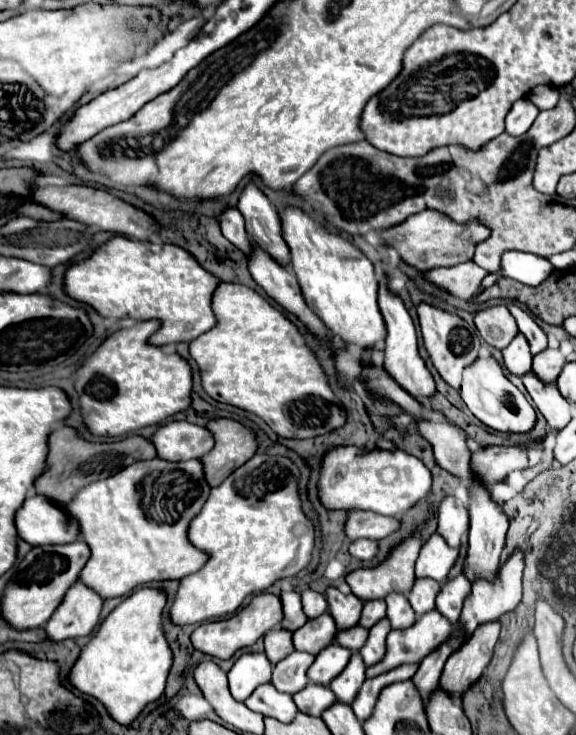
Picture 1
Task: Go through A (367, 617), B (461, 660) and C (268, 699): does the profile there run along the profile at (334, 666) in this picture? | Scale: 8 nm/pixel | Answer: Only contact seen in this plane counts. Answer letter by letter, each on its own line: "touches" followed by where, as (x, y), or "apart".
A: apart
B: apart
C: apart

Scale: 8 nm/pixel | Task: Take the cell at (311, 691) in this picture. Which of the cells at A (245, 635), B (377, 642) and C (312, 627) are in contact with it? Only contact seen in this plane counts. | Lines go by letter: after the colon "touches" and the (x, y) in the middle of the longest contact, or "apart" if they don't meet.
A: apart
B: apart
C: apart

